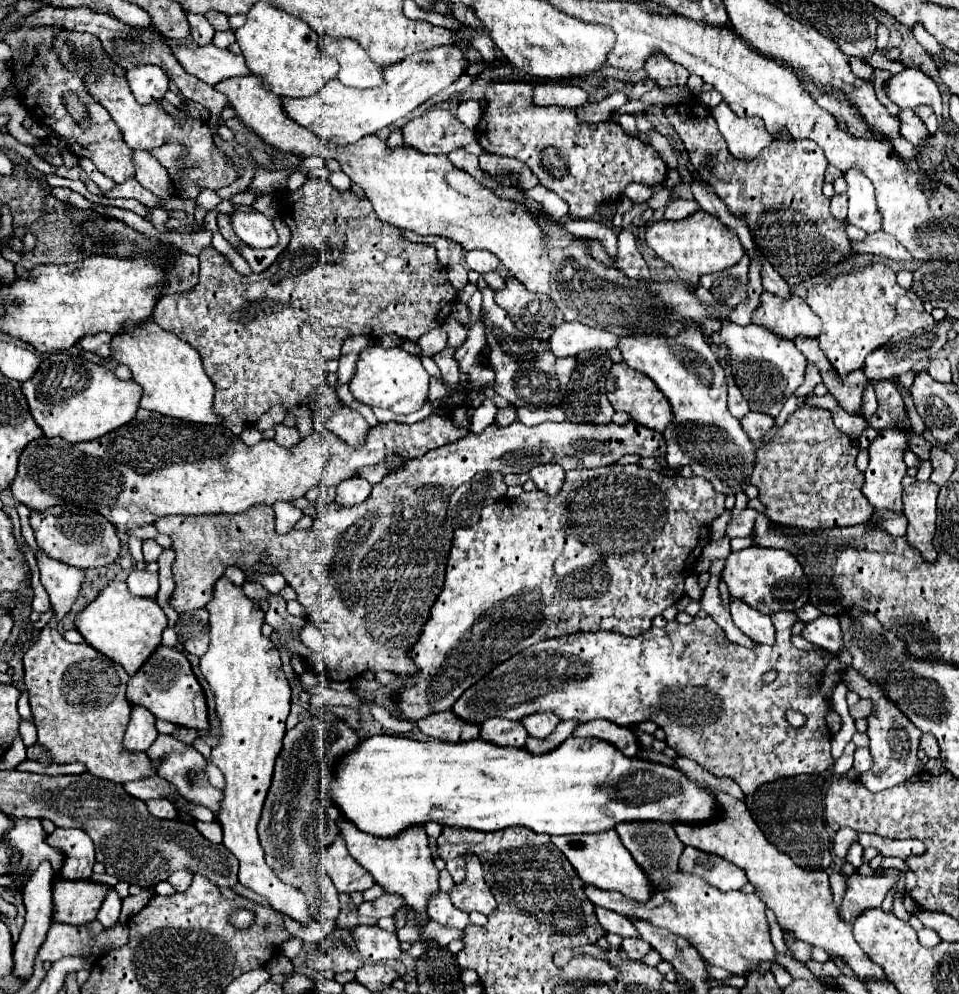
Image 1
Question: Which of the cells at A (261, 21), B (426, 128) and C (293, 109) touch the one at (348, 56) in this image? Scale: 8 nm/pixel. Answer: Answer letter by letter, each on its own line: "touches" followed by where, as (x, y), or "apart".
A: touches (330, 56)
B: apart
C: touches (363, 88)

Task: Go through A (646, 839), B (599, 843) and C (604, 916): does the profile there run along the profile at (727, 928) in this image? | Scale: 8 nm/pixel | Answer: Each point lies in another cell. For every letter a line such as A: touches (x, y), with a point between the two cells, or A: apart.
A: touches (669, 881)
B: touches (621, 893)
C: touches (614, 910)

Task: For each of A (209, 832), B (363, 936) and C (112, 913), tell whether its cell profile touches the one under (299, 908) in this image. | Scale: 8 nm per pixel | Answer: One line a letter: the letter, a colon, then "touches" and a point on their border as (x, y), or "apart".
A: touches (221, 829)
B: apart
C: apart

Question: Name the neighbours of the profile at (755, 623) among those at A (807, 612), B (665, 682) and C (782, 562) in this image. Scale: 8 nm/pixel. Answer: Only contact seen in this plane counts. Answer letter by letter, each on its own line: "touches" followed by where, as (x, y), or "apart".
A: apart
B: touches (775, 634)
C: touches (750, 606)

